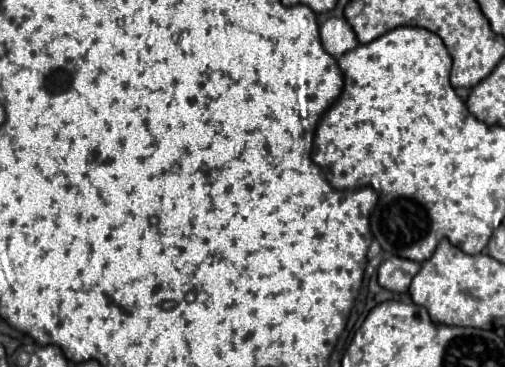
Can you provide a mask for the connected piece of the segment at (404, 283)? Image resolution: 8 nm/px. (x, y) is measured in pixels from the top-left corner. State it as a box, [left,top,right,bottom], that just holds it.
[378,257,420,293]

